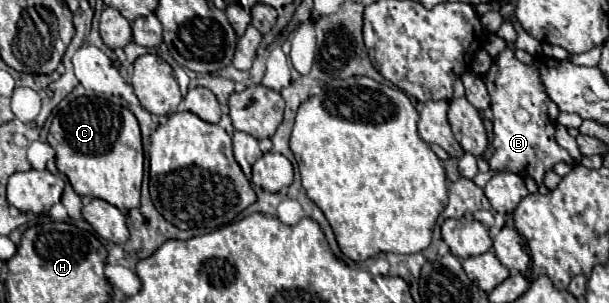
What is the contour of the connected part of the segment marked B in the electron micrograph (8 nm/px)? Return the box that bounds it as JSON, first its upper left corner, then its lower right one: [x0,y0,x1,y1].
[483,48,571,184]

